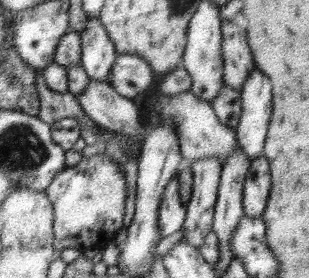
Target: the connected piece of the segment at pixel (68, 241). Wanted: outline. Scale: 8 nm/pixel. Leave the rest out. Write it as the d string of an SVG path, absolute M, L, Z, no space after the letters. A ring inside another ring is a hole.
M97 154L91 157L77 157L72 165L60 174L56 174L54 181L47 187L48 199L55 204L55 251L65 249L92 249L97 247L102 251L112 244L117 237L118 230L125 229L124 205L126 205L126 178L119 164L110 160L106 154Z

